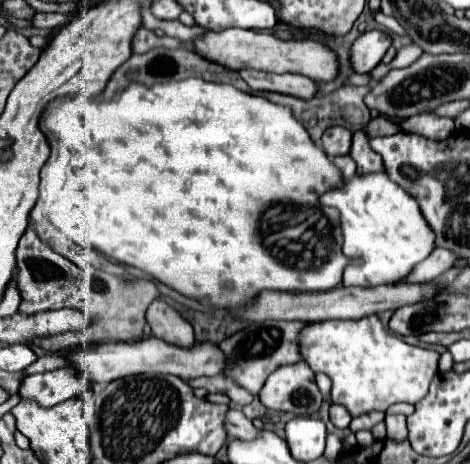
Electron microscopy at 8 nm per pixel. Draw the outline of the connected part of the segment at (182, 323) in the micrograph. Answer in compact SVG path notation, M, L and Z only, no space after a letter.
M154 299L146 311L146 321L152 329L152 335L164 339L166 343L178 347L192 347L196 343L192 325L168 303L162 299Z

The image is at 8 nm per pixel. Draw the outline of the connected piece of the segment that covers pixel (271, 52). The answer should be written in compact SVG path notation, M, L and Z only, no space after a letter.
M226 29L226 31L210 31L206 37L196 41L196 51L208 61L226 65L230 69L258 69L268 73L298 73L308 75L312 81L334 81L340 69L338 53L328 45L312 39L278 39L266 31L244 31L244 29Z

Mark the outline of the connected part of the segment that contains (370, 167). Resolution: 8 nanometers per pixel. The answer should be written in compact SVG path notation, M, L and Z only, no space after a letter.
M356 131L356 133L354 133L350 157L352 157L352 159L356 161L356 165L358 165L356 175L368 175L368 173L384 171L384 163L382 163L382 159L380 159L380 155L370 149L368 137L366 137L364 131Z

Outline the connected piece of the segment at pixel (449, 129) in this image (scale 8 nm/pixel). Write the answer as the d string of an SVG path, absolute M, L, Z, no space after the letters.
M432 113L414 115L414 117L406 119L406 121L400 121L398 127L404 133L416 133L416 135L436 139L436 141L442 141L442 139L446 139L446 137L450 137L454 133L454 121L452 119L432 115Z

